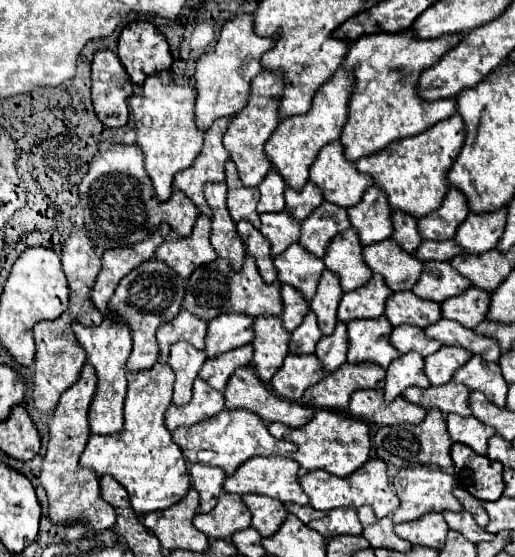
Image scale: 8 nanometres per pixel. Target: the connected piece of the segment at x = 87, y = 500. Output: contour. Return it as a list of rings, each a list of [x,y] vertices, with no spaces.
[[[85,365],[81,377],[75,385],[71,385],[59,399],[55,413],[49,423],[49,443],[47,453],[41,467],[41,485],[47,491],[49,499],[49,519],[53,525],[71,525],[79,523],[85,527],[85,537],[93,539],[97,531],[113,527],[115,509],[109,507],[99,493],[99,479],[93,471],[79,467],[79,457],[89,441],[89,425],[87,425],[87,409],[93,399],[97,387],[95,369]]]

